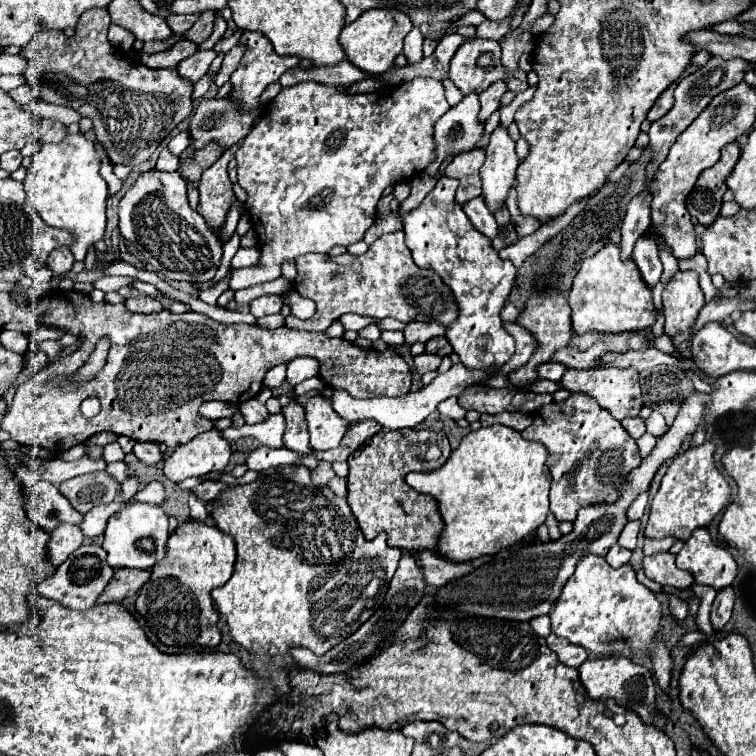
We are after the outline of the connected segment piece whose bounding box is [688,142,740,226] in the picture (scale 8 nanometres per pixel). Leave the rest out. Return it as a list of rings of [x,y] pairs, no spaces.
[[[728,144],[720,162],[700,174],[694,190],[688,196],[688,212],[696,222],[710,226],[716,220],[722,204],[722,194],[726,192],[726,178],[730,176],[738,158],[740,144]]]

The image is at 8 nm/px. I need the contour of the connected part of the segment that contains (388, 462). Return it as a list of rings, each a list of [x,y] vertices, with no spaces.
[[[404,428],[404,430],[378,432],[356,454],[352,454],[348,458],[350,474],[348,474],[348,496],[346,498],[348,498],[348,504],[354,512],[366,540],[374,540],[380,532],[386,532],[388,544],[392,548],[420,552],[420,550],[434,550],[438,546],[440,534],[444,530],[444,520],[440,516],[438,502],[432,496],[426,496],[426,494],[412,490],[410,486],[406,486],[406,480],[404,480],[406,474],[412,470],[416,470],[416,472],[430,472],[432,470],[432,466],[426,464],[424,456],[426,456],[426,450],[430,448],[430,444],[436,444],[436,440],[438,440],[438,434],[432,430]]]

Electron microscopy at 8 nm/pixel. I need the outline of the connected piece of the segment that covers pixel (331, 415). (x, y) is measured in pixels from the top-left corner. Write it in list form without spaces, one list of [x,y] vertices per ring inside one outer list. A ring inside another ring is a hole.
[[[314,394],[306,400],[304,410],[310,430],[310,446],[316,450],[336,448],[346,432],[346,420],[336,416],[332,400],[322,394]]]

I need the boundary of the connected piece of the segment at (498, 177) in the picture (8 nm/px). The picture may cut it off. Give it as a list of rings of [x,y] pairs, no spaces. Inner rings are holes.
[[[502,124],[496,126],[486,146],[486,162],[480,168],[482,196],[490,210],[506,200],[508,188],[514,186],[518,164],[520,158],[516,156],[516,142],[508,136],[508,130]]]

